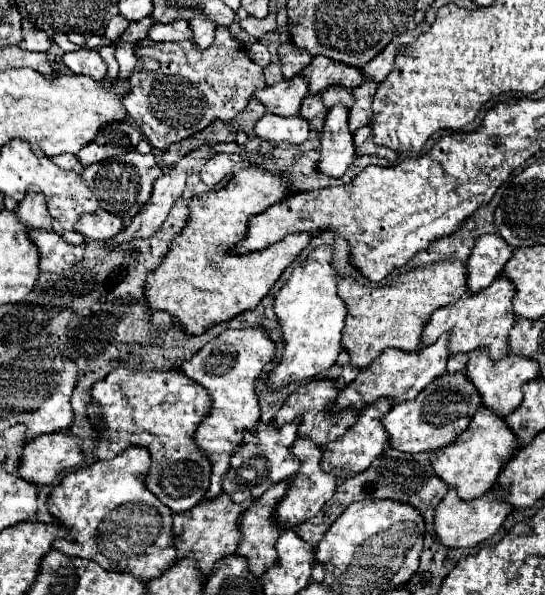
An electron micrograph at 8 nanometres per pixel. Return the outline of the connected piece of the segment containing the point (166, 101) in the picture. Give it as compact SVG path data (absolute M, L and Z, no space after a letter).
M216 27L216 39L206 51L198 51L190 39L184 39L156 43L154 47L138 45L136 55L158 59L160 69L156 73L136 71L128 79L132 89L122 103L146 135L148 143L160 151L166 151L176 141L196 135L216 119L230 123L248 105L250 95L256 89L266 87L262 67L250 61L246 45L236 41L228 27Z

